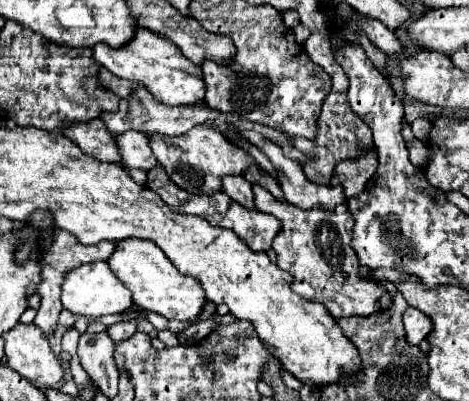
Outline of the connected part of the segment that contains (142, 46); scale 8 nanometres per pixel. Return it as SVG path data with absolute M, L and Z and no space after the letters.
M137 27L133 39L121 45L119 49L113 49L105 43L97 43L93 47L93 59L105 69L109 69L113 75L147 87L159 103L193 105L195 101L205 97L205 83L199 67L193 65L189 59L185 59L181 51L175 45L171 45L163 35L153 33L149 29Z

